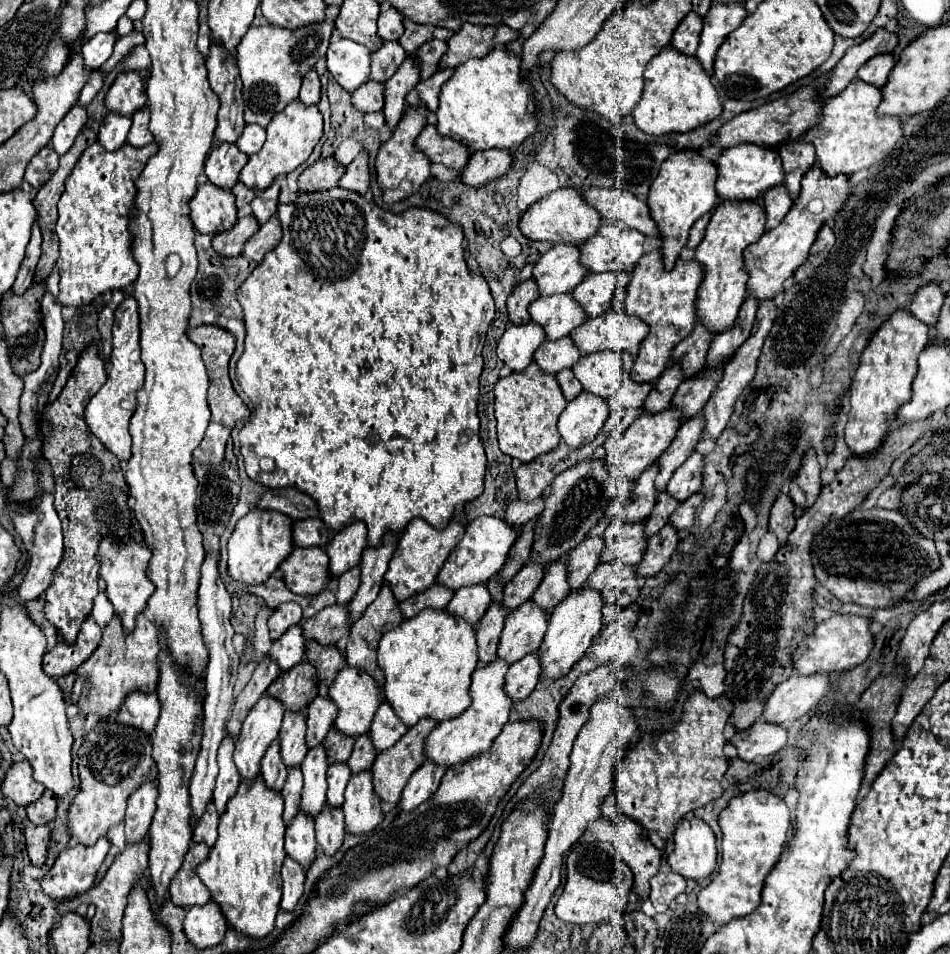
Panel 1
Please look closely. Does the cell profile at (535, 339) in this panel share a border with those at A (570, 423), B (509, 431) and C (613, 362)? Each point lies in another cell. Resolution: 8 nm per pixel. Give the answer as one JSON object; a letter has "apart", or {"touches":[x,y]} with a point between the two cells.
{"A":"apart","B":{"touches":[524,368]},"C":"apart"}

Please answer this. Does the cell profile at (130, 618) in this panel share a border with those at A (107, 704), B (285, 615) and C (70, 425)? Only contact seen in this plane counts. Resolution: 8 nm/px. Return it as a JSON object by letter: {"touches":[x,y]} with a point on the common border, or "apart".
{"A":{"touches":[122,626]},"B":"apart","C":{"touches":[115,542]}}

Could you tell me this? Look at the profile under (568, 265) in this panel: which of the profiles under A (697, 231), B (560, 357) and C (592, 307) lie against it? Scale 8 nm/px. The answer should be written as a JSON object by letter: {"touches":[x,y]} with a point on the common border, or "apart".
{"A":"apart","B":"apart","C":{"touches":[580,282]}}

